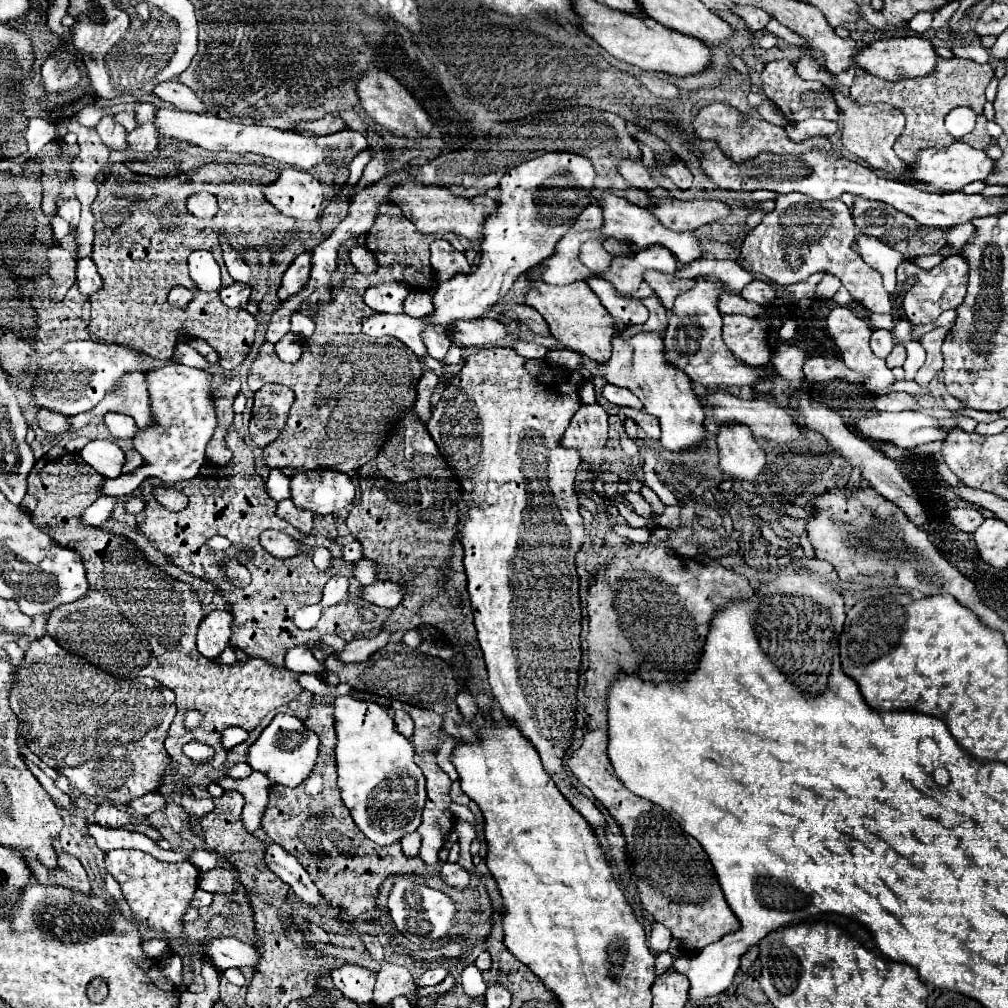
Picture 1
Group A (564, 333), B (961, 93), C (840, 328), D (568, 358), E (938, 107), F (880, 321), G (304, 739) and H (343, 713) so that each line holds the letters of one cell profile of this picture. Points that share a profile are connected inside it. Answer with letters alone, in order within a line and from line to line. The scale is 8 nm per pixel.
A
B E
C
D
F
G
H

